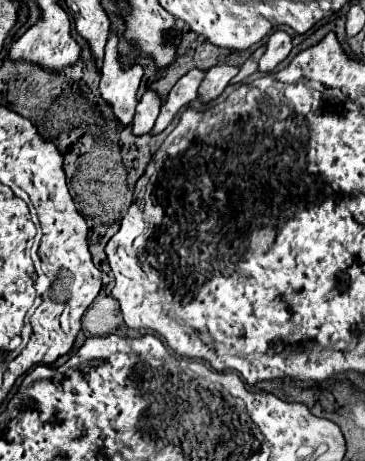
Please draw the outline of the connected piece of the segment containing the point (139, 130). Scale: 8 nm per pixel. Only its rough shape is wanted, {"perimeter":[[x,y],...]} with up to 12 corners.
{"perimeter":[[155,90],[143,94],[133,118],[133,134],[155,126],[163,100]]}

